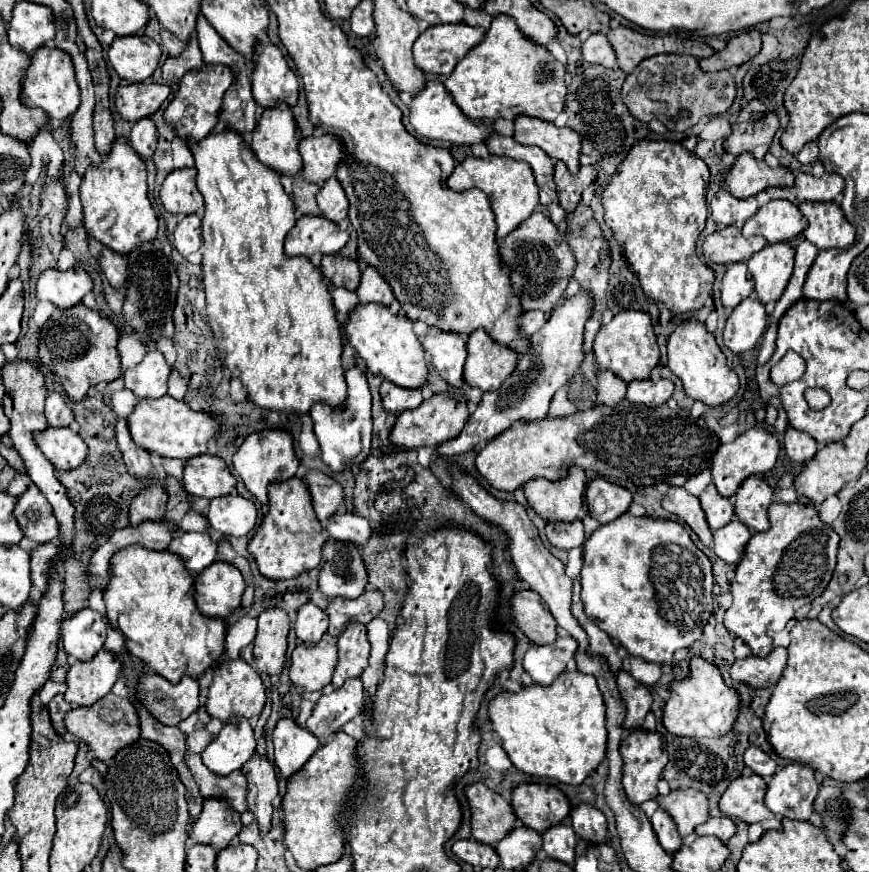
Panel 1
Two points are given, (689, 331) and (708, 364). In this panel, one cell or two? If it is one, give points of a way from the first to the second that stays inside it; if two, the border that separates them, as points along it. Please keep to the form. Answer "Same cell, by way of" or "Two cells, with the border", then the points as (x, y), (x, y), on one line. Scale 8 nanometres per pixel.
Same cell, by way of (705, 350)

